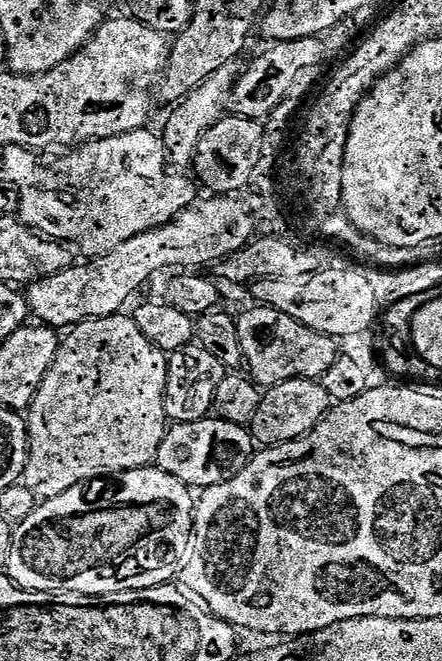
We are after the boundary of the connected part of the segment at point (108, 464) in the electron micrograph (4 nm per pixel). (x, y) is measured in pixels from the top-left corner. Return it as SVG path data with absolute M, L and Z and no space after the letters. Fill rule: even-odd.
M124 315L103 316L75 325L61 339L60 350L26 410L30 449L22 484L37 498L58 496L72 486L130 471L132 440L140 440L140 420L156 420L160 407L166 404L160 388L167 390L169 357L160 360L165 352L161 348L152 352L148 348L151 341L144 344L147 337L140 340L144 334L141 329L136 332L139 326L132 328L133 317Z

